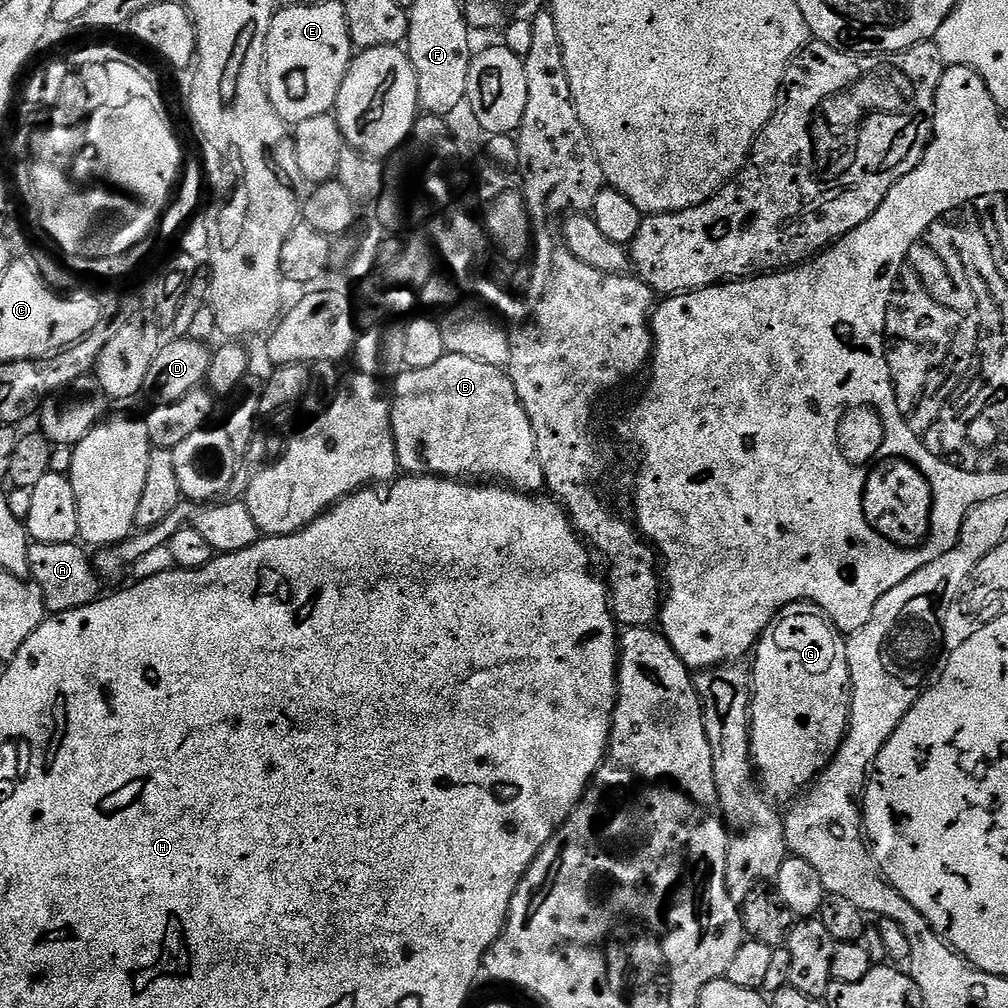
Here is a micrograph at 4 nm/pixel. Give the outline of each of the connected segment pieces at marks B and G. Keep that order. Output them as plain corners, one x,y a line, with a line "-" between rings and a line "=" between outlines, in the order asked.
445,352
434,366
426,366
423,370
407,369
395,377
396,385
390,388
392,405
392,433
396,447
397,465
405,473
414,476
443,476
449,480
461,482
503,482
515,491
525,494
536,494
544,488
542,466
538,462
538,446
534,446
534,426
530,426
530,418
526,418
526,410
522,410
522,402
518,398
518,390
514,390
514,382
510,382
504,368
495,368
486,362
478,362
478,358
466,358
466,354
450,354
=
785,610
780,613
780,615
774,617
772,621
768,624
768,629
764,631
763,636
760,637
759,644
756,645
754,649
754,657
756,656
756,661
750,664
750,675
752,677
752,729
750,730
750,742
752,743
752,766
756,769
756,774
759,783
762,785
765,793
769,797
775,798
777,801
785,800
785,802
791,801
793,798
800,795
801,792
805,791
811,785
812,781
816,779
817,776
823,772
824,767
829,764
834,758
834,754
840,748
840,744
844,740
844,735
848,732
848,719
850,718
850,710
852,709
852,679
850,678
850,670
848,669
848,645
846,643
845,637
842,635
839,628
828,619
827,616
821,614
816,610
808,610
812,612
796,612
800,610

